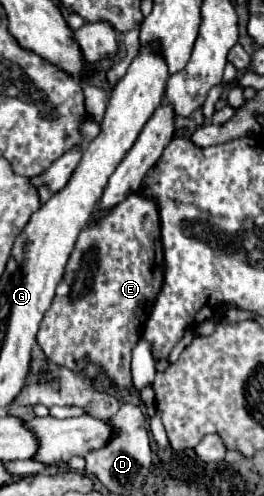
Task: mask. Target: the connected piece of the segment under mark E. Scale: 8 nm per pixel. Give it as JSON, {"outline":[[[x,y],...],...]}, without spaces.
{"outline":[[[145,194],[127,196],[95,228],[89,220],[37,332],[37,344],[45,356],[59,366],[89,376],[95,376],[93,364],[97,364],[117,388],[131,386],[131,348],[139,342],[161,290],[163,264],[159,208]]]}

